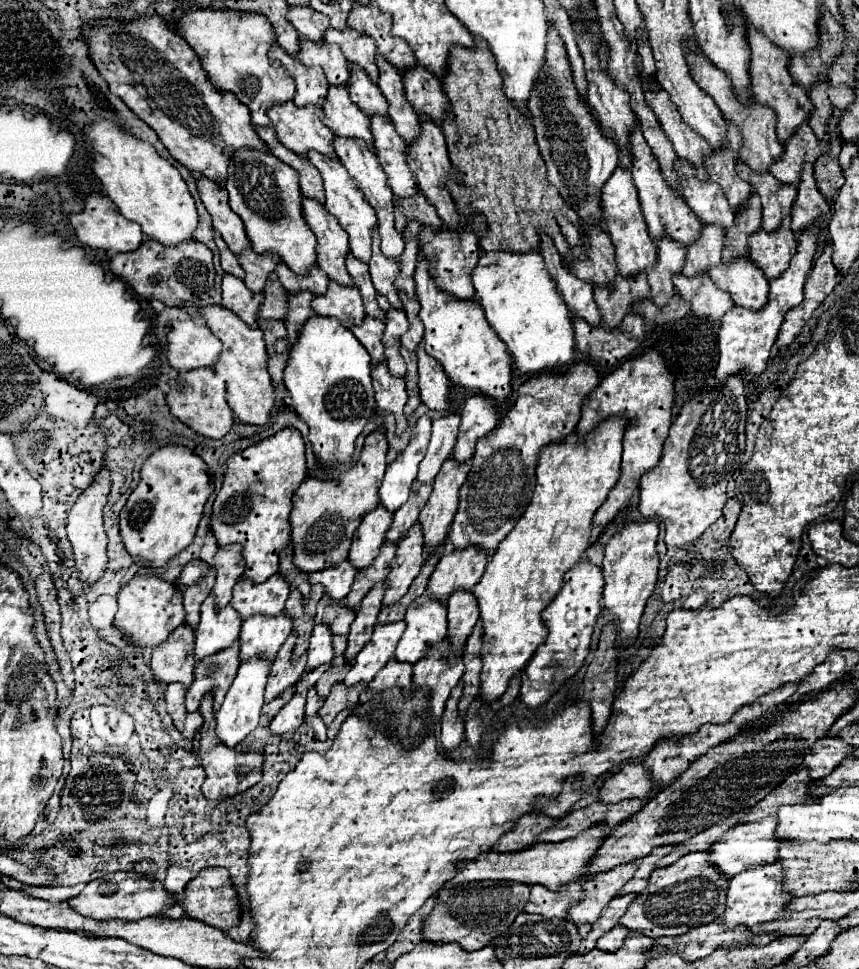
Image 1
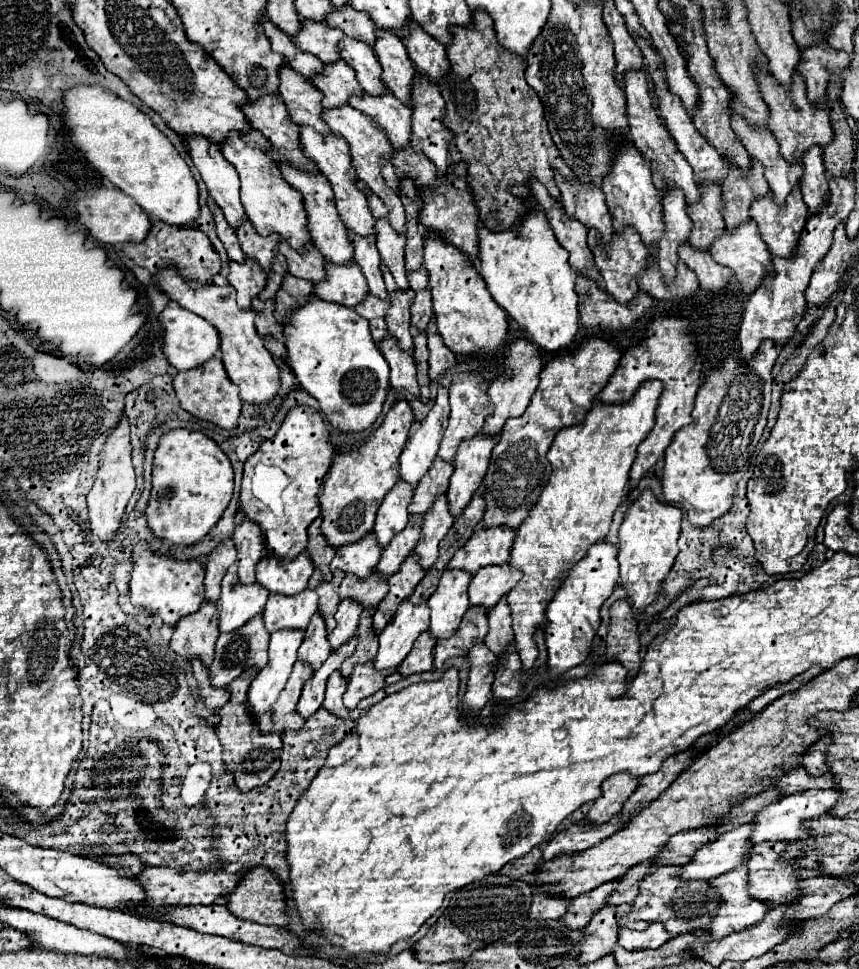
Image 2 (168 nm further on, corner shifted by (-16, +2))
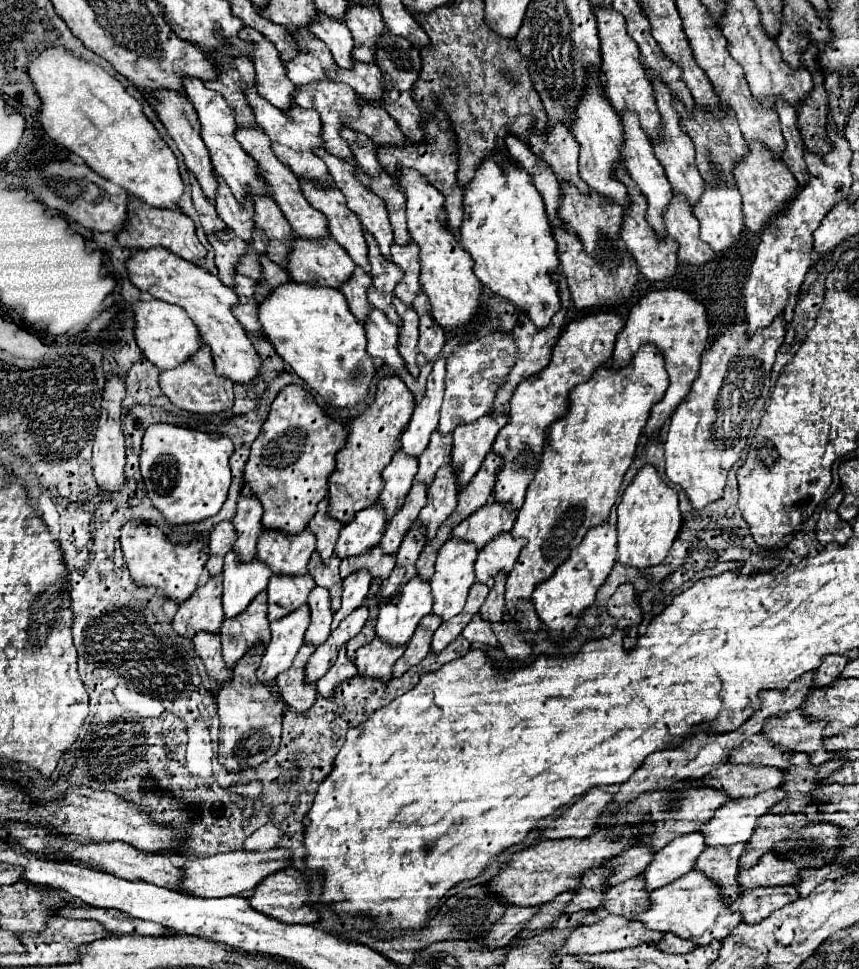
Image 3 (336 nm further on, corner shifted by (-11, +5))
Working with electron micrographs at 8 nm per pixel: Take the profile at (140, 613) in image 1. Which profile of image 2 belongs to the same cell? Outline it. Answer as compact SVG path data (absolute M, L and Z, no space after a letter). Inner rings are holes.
M138 542L132 548L132 580L130 598L134 606L150 608L154 616L160 616L164 624L176 626L176 622L200 608L204 602L204 566L198 560L176 560L172 556L156 554L150 550L150 542Z

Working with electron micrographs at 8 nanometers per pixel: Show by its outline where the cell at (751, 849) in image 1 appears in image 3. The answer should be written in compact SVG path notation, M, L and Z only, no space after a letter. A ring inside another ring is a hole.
M699 831L691 835L681 835L675 841L671 841L667 847L659 849L649 863L647 871L643 873L647 879L647 889L659 889L683 875L687 871L695 869L697 857L707 849L705 845L705 835Z

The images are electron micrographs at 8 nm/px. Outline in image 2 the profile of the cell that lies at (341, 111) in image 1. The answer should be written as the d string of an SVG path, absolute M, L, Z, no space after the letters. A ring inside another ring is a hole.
M342 60L324 64L324 70L318 74L318 78L312 78L312 84L324 94L324 108L342 106L348 102L350 94L362 94L362 86L358 84L354 70Z

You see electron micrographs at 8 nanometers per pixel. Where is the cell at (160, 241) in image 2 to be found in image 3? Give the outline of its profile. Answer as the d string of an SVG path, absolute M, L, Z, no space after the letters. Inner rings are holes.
M131 197L129 199L129 219L125 229L117 233L117 241L121 247L127 247L131 251L141 251L141 249L151 249L155 245L161 245L169 249L171 253L177 253L179 257L191 261L191 263L203 263L207 251L199 243L195 235L195 225L193 221L183 214L180 209L159 209L149 207L143 201Z

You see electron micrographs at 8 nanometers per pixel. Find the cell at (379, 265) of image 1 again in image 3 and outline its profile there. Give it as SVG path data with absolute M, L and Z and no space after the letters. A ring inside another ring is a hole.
M315 149L317 155L327 163L331 175L335 175L337 189L343 191L347 205L359 215L363 227L377 239L379 249L387 261L391 261L389 247L393 245L393 227L389 223L389 213L385 209L385 201L379 199L375 193L365 189L355 175L351 175L351 167L341 159L335 159L325 149Z

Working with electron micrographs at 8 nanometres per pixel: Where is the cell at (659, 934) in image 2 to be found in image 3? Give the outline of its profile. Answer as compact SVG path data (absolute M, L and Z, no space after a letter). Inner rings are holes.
M671 931L663 933L663 939L657 941L657 947L661 947L667 953L685 953L685 951L695 949L693 943L687 943L687 939L681 939L679 935L673 935Z

